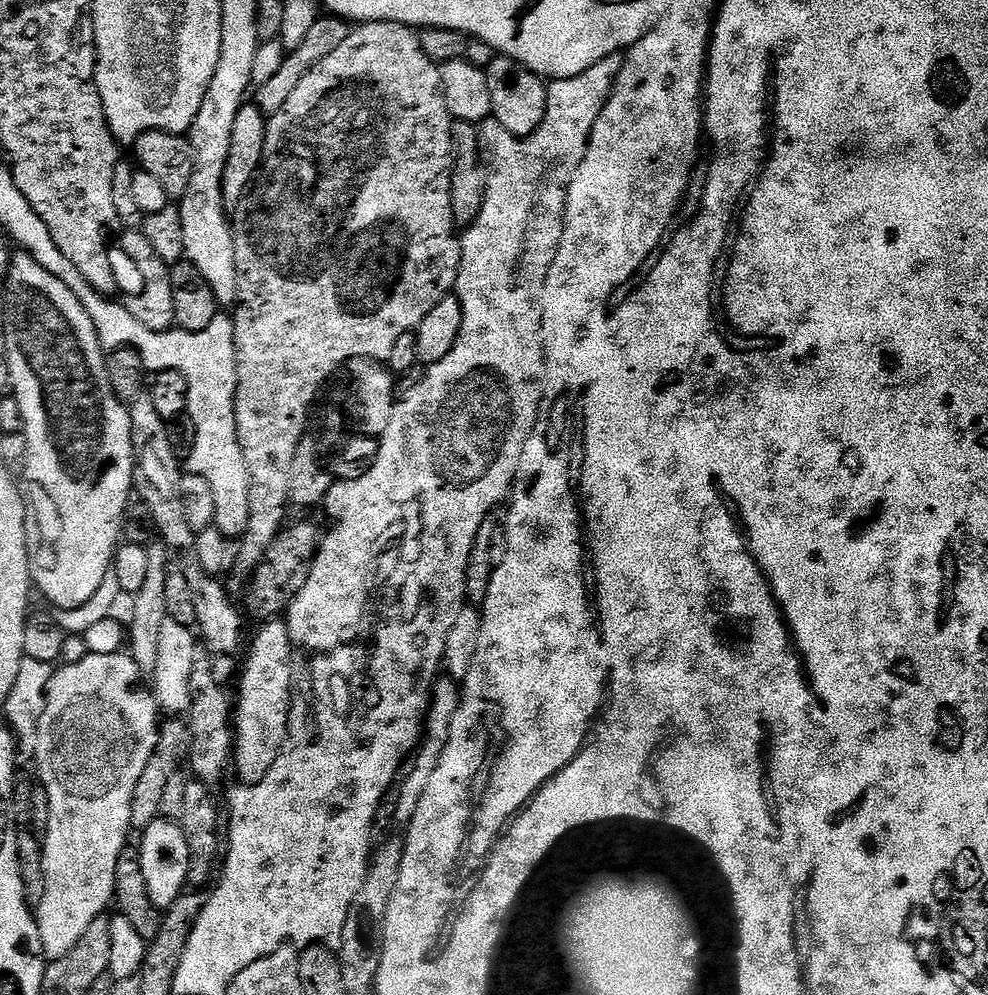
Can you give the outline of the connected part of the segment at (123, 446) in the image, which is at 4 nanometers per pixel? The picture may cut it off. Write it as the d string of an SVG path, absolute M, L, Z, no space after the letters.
M23 250L17 252L17 256L15 253L11 257L8 265L8 276L2 281L2 288L4 288L4 348L2 348L2 352L8 357L10 392L11 395L15 396L20 407L20 413L24 419L22 431L28 443L28 458L24 462L22 473L22 491L28 509L28 517L26 518L28 571L32 574L33 585L38 589L38 592L40 588L41 594L52 603L53 609L82 607L90 602L95 591L102 586L102 580L106 576L108 568L112 566L114 553L122 536L121 520L124 509L130 503L130 495L128 496L128 488L130 492L130 439L132 436L130 414L125 401L112 395L110 378L106 374L106 362L104 361L106 349L100 343L100 336L94 330L94 322L90 322L90 314L86 314L82 302L78 302L78 298L74 298L74 294L70 290L70 286L66 286L66 282L54 278L54 274L50 274L50 270L38 266L38 262L29 252Z

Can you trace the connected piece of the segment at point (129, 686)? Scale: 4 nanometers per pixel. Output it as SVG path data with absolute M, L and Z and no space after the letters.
M123 651L89 654L80 662L53 671L44 705L39 709L34 765L40 771L39 783L44 783L48 795L48 833L42 836L44 893L34 915L44 955L49 961L70 954L86 930L90 930L90 922L105 915L104 907L114 900L118 858L126 847L124 831L132 828L130 802L134 798L134 786L138 786L138 778L142 778L142 770L146 770L146 762L154 754L162 723L161 717L156 717L155 695L140 685L140 679L139 666Z

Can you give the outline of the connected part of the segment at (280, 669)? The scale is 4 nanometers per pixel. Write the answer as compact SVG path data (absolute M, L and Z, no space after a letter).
M273 618L259 625L260 633L252 640L252 649L247 649L242 664L240 680L240 701L234 704L234 768L239 778L246 784L258 784L274 766L278 754L288 737L288 711L292 708L292 670L294 667L294 649L290 642L287 623L283 619Z

